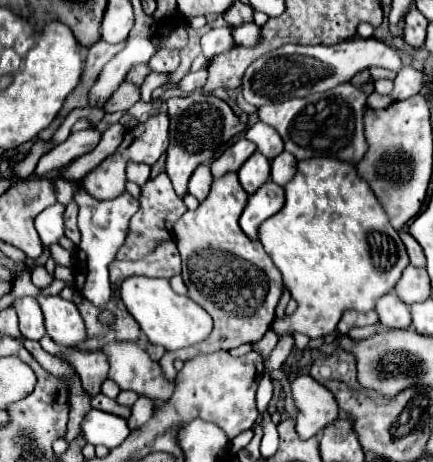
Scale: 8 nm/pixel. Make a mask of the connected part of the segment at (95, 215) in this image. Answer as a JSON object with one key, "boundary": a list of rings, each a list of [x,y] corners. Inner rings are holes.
{"boundary":[[[78,184],[80,192],[76,194],[76,204],[80,208],[78,212],[78,228],[82,234],[82,242],[74,252],[74,276],[76,276],[76,290],[90,300],[94,306],[102,308],[112,294],[110,278],[108,278],[108,264],[116,258],[116,252],[126,240],[128,234],[128,222],[138,210],[138,200],[134,200],[128,192],[114,198],[114,200],[96,200],[90,198]]]}

